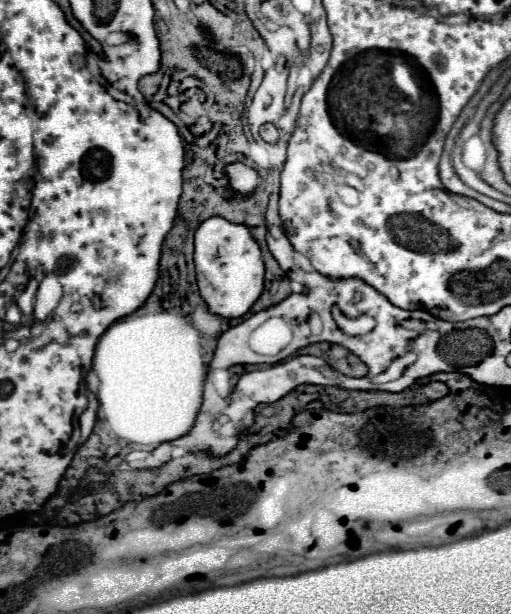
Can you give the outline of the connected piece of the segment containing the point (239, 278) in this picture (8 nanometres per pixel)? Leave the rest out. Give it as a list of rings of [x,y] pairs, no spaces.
[[[210,217],[194,235],[196,281],[208,309],[220,317],[242,317],[250,311],[264,289],[264,261],[260,247],[244,223],[232,223],[224,217]]]

